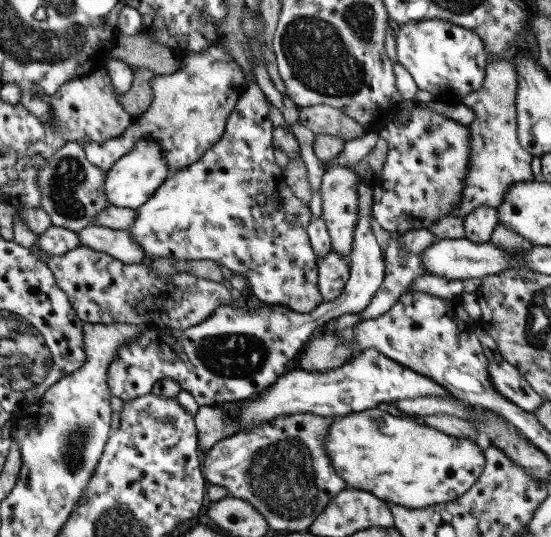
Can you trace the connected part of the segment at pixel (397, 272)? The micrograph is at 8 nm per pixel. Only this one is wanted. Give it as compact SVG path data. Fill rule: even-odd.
M392 237L385 245L385 282L378 293L358 316L361 320L374 319L386 313L393 304L411 287L413 279L427 274L419 254L404 253L399 237Z

